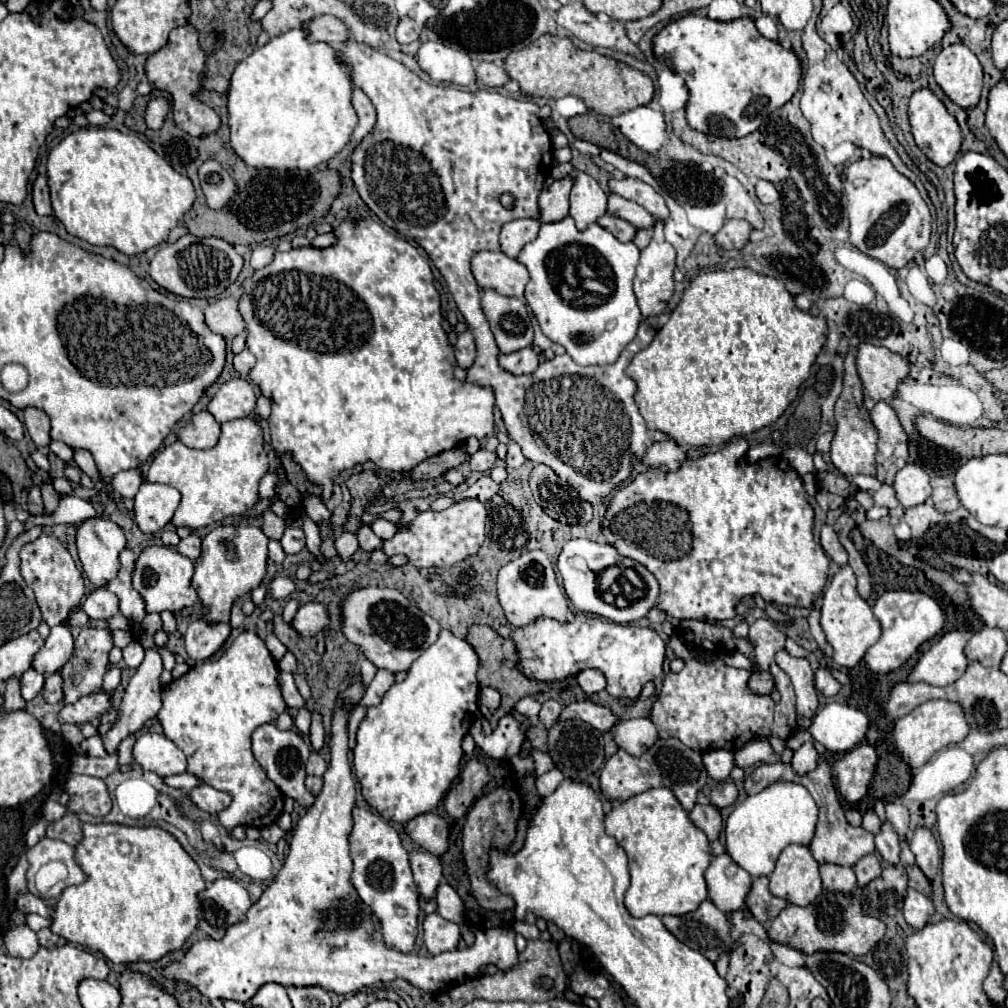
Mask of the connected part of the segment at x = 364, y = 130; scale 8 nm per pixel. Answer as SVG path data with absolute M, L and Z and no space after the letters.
M361 89L353 91L353 107L355 107L357 115L359 115L359 123L357 123L355 131L353 131L353 139L359 143L365 135L371 133L371 129L375 125L375 107Z

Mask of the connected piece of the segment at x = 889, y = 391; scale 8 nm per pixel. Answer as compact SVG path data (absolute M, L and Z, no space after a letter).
M859 345L857 371L865 387L865 407L873 409L879 401L893 401L897 387L909 375L909 361L887 347Z

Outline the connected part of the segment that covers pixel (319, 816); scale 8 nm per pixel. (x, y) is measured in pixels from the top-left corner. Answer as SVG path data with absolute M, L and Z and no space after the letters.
M353 681L341 693L345 707L333 717L333 737L329 741L331 763L327 775L323 775L325 785L313 807L297 821L289 855L269 887L247 911L247 921L231 925L223 939L195 941L181 959L163 967L165 979L185 983L207 999L233 999L243 1003L263 983L271 981L283 987L319 985L327 991L347 995L379 981L385 983L403 977L415 987L435 993L437 989L455 987L455 981L461 985L479 977L485 965L495 965L499 971L509 971L519 965L515 931L511 927L481 931L471 947L457 947L435 957L399 953L385 947L381 939L371 939L375 933L375 917L351 885L353 863L347 845L347 835L353 827L351 815L357 785L347 761L345 727L349 707L359 703L363 691L365 687Z

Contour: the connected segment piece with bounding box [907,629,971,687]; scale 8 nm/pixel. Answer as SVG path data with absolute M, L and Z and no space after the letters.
M965 629L945 633L941 637L941 641L933 643L931 649L921 655L915 669L909 673L907 681L909 683L923 681L923 683L937 685L937 687L955 683L955 679L959 679L959 675L963 675L963 671L967 669L967 663L969 663L967 655L963 653L969 637L971 637L971 633Z

